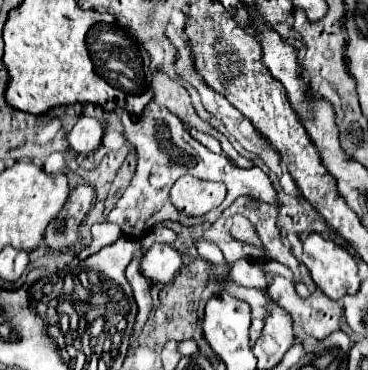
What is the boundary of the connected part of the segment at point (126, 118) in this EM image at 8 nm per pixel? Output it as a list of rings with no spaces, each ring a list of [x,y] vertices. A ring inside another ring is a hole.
[[[151,101],[141,111],[141,115],[135,117],[135,121],[133,121],[133,117],[131,117],[131,113],[127,109],[121,109],[119,113],[121,113],[121,121],[123,121],[123,127],[125,127],[125,137],[135,145],[139,163],[137,163],[137,171],[135,171],[135,175],[131,179],[131,185],[121,195],[121,199],[117,201],[117,205],[113,207],[113,211],[109,213],[107,219],[117,223],[129,239],[137,239],[137,241],[143,239],[161,221],[177,221],[177,223],[181,223],[185,227],[203,225],[203,223],[215,223],[221,217],[221,213],[239,195],[251,195],[251,197],[261,199],[265,203],[271,203],[275,207],[279,205],[279,197],[277,197],[277,191],[275,191],[271,179],[259,167],[241,169],[241,167],[233,165],[225,155],[211,153],[207,147],[199,145],[189,135],[189,131],[185,129],[185,123],[177,115],[173,115],[169,109],[159,107],[157,103]],[[159,125],[165,125],[169,129],[167,137],[165,135],[157,137]],[[183,175],[193,175],[193,177],[199,177],[203,181],[223,181],[227,185],[227,197],[225,197],[221,209],[215,209],[215,211],[211,211],[211,213],[207,213],[203,217],[195,217],[195,219],[187,219],[187,217],[179,215],[177,209],[167,199],[167,193],[169,193],[171,185]]]

